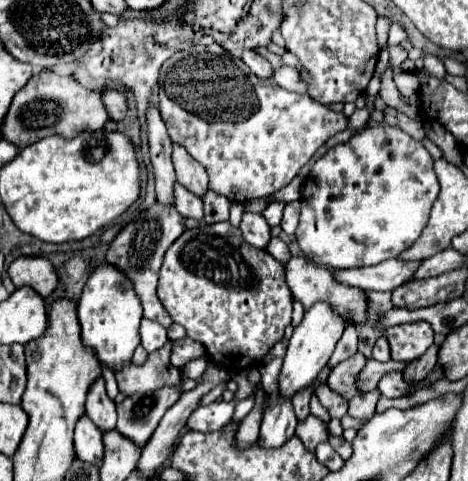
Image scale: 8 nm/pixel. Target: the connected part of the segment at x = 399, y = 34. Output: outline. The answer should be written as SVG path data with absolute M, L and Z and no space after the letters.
M398 23L392 24L389 34L387 45L398 44L400 41L407 39L407 32L405 28Z

